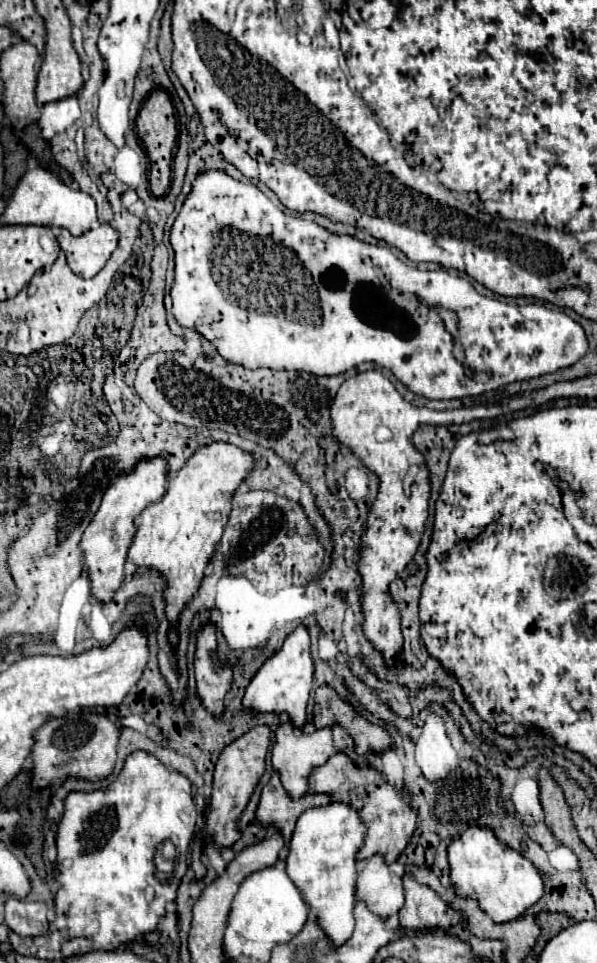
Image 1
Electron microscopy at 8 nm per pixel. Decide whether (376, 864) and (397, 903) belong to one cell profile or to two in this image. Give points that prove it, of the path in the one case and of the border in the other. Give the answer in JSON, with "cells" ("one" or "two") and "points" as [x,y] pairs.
{"cells":"one","points":[[375,887]]}

